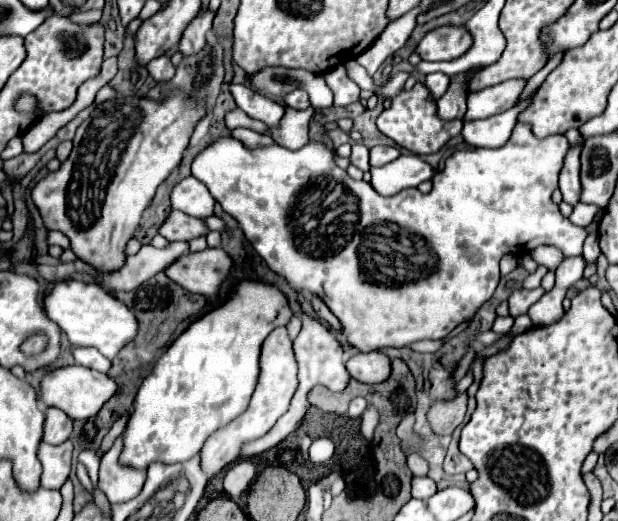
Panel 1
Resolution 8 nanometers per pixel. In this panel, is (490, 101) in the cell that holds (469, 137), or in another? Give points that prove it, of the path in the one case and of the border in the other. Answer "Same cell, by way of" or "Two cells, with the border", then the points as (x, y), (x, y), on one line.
Two cells, with the border (463, 120), (489, 118), (490, 116), (506, 112), (506, 110), (509, 110), (519, 102)

